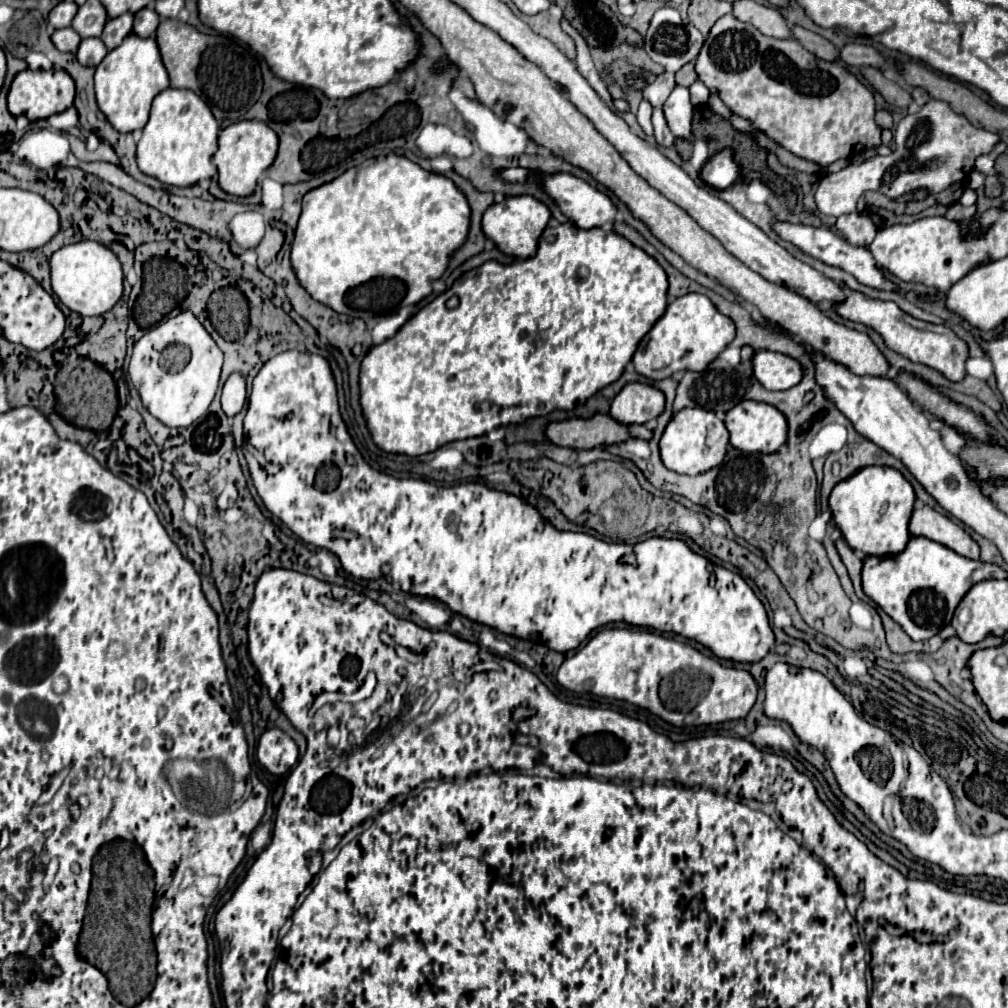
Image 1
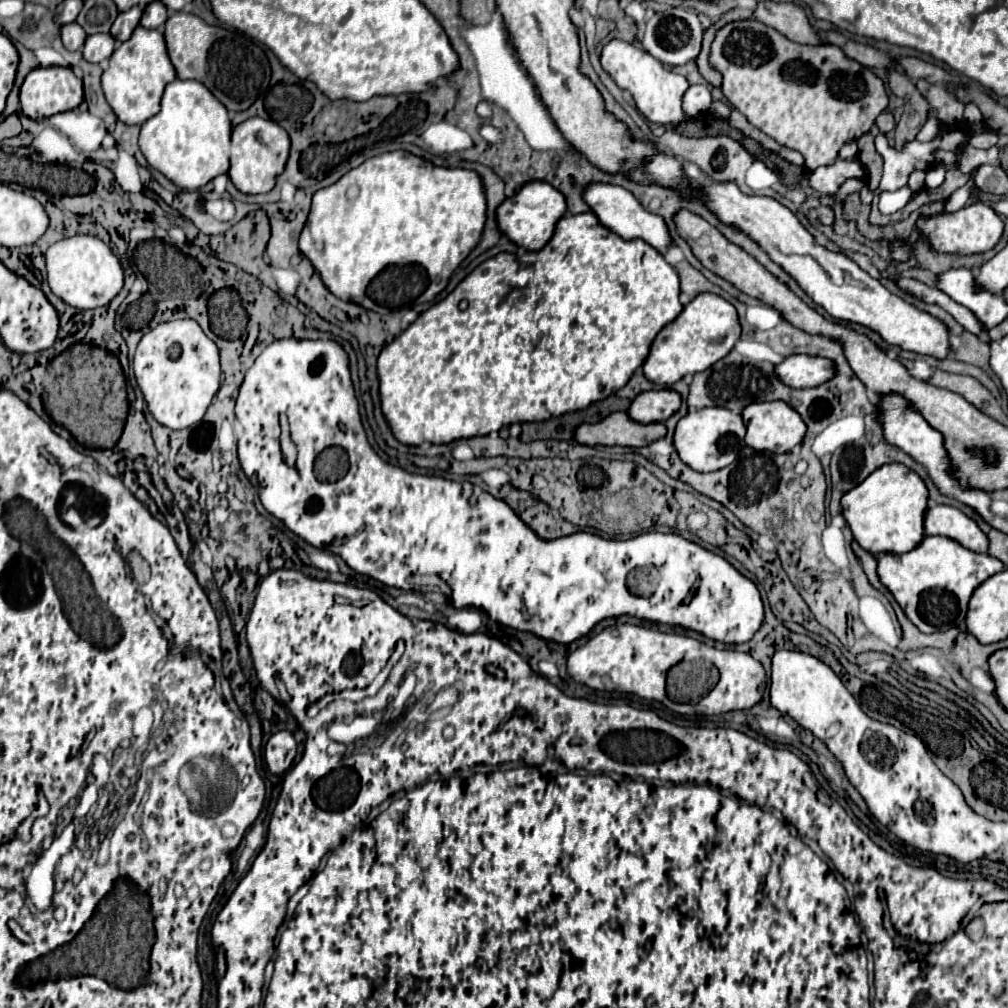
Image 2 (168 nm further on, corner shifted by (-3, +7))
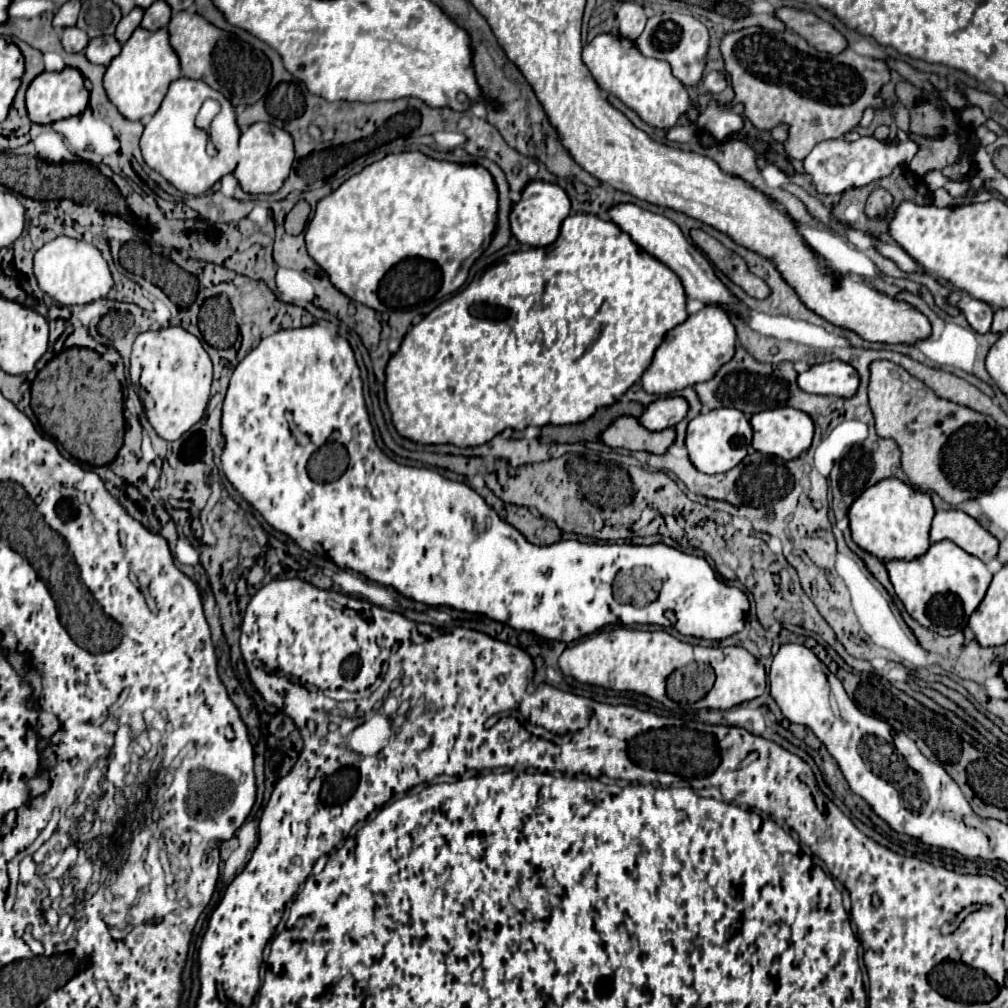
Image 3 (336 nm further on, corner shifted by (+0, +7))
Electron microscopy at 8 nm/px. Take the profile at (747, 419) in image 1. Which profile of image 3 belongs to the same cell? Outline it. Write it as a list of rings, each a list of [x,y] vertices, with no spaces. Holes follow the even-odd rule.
[[[780,407],[780,409],[770,409],[770,411],[756,413],[750,423],[754,427],[752,447],[760,453],[776,455],[776,457],[782,457],[782,459],[788,461],[788,459],[800,457],[812,445],[814,421],[812,421],[812,417],[808,417],[808,413],[798,411],[794,407]]]

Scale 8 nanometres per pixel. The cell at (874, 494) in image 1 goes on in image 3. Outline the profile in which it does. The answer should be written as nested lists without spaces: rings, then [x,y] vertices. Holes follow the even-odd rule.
[[[892,477],[878,481],[874,487],[866,489],[848,511],[854,543],[882,561],[910,561],[924,555],[930,549],[928,533],[932,517],[934,505],[930,495]]]

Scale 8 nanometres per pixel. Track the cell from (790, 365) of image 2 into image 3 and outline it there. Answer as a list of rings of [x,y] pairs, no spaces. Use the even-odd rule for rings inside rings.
[[[828,361],[814,365],[810,371],[798,375],[798,385],[806,393],[820,393],[850,399],[856,395],[860,377],[856,369],[844,361]]]

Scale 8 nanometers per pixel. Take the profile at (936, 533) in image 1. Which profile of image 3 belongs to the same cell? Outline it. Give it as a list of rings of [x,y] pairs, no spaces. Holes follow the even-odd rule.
[[[950,509],[950,511],[936,511],[932,529],[930,529],[930,541],[938,543],[950,539],[970,555],[982,559],[984,563],[990,563],[998,553],[998,539],[988,533],[976,519],[972,519],[968,513]]]

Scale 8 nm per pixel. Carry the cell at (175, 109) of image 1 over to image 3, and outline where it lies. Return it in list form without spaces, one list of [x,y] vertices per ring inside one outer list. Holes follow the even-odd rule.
[[[180,77],[170,83],[170,89],[160,105],[160,109],[150,117],[150,121],[144,127],[144,135],[140,141],[142,157],[148,167],[158,171],[168,183],[172,183],[178,191],[186,195],[202,195],[208,191],[216,181],[220,181],[224,175],[232,173],[238,165],[238,139],[240,129],[236,125],[236,113],[232,103],[222,95],[216,93],[210,85],[204,81],[194,81]],[[204,99],[216,99],[222,105],[220,115],[212,121],[210,131],[202,131],[194,125],[194,117],[204,103]],[[206,139],[212,139],[218,155],[210,157],[206,153]]]

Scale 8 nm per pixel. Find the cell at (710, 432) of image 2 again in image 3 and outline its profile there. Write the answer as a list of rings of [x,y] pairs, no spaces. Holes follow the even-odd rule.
[[[714,409],[708,413],[700,413],[696,419],[688,423],[688,433],[686,433],[686,447],[690,461],[694,467],[702,473],[726,473],[734,469],[744,457],[746,451],[752,443],[752,425],[744,413],[738,409]]]

